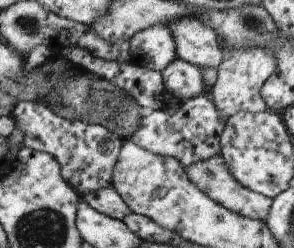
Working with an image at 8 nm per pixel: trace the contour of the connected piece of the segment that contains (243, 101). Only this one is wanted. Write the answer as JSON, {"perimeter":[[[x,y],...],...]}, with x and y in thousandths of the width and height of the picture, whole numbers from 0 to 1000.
{"perimeter":[[[752,157],[759,246],[741,270],[741,315],[735,339],[707,359],[704,379],[728,411],[738,448],[755,480],[779,480],[816,448],[874,456],[901,448],[908,427],[884,387],[888,355],[935,286],[939,254],[925,210],[905,210],[905,198],[786,198]]]}

